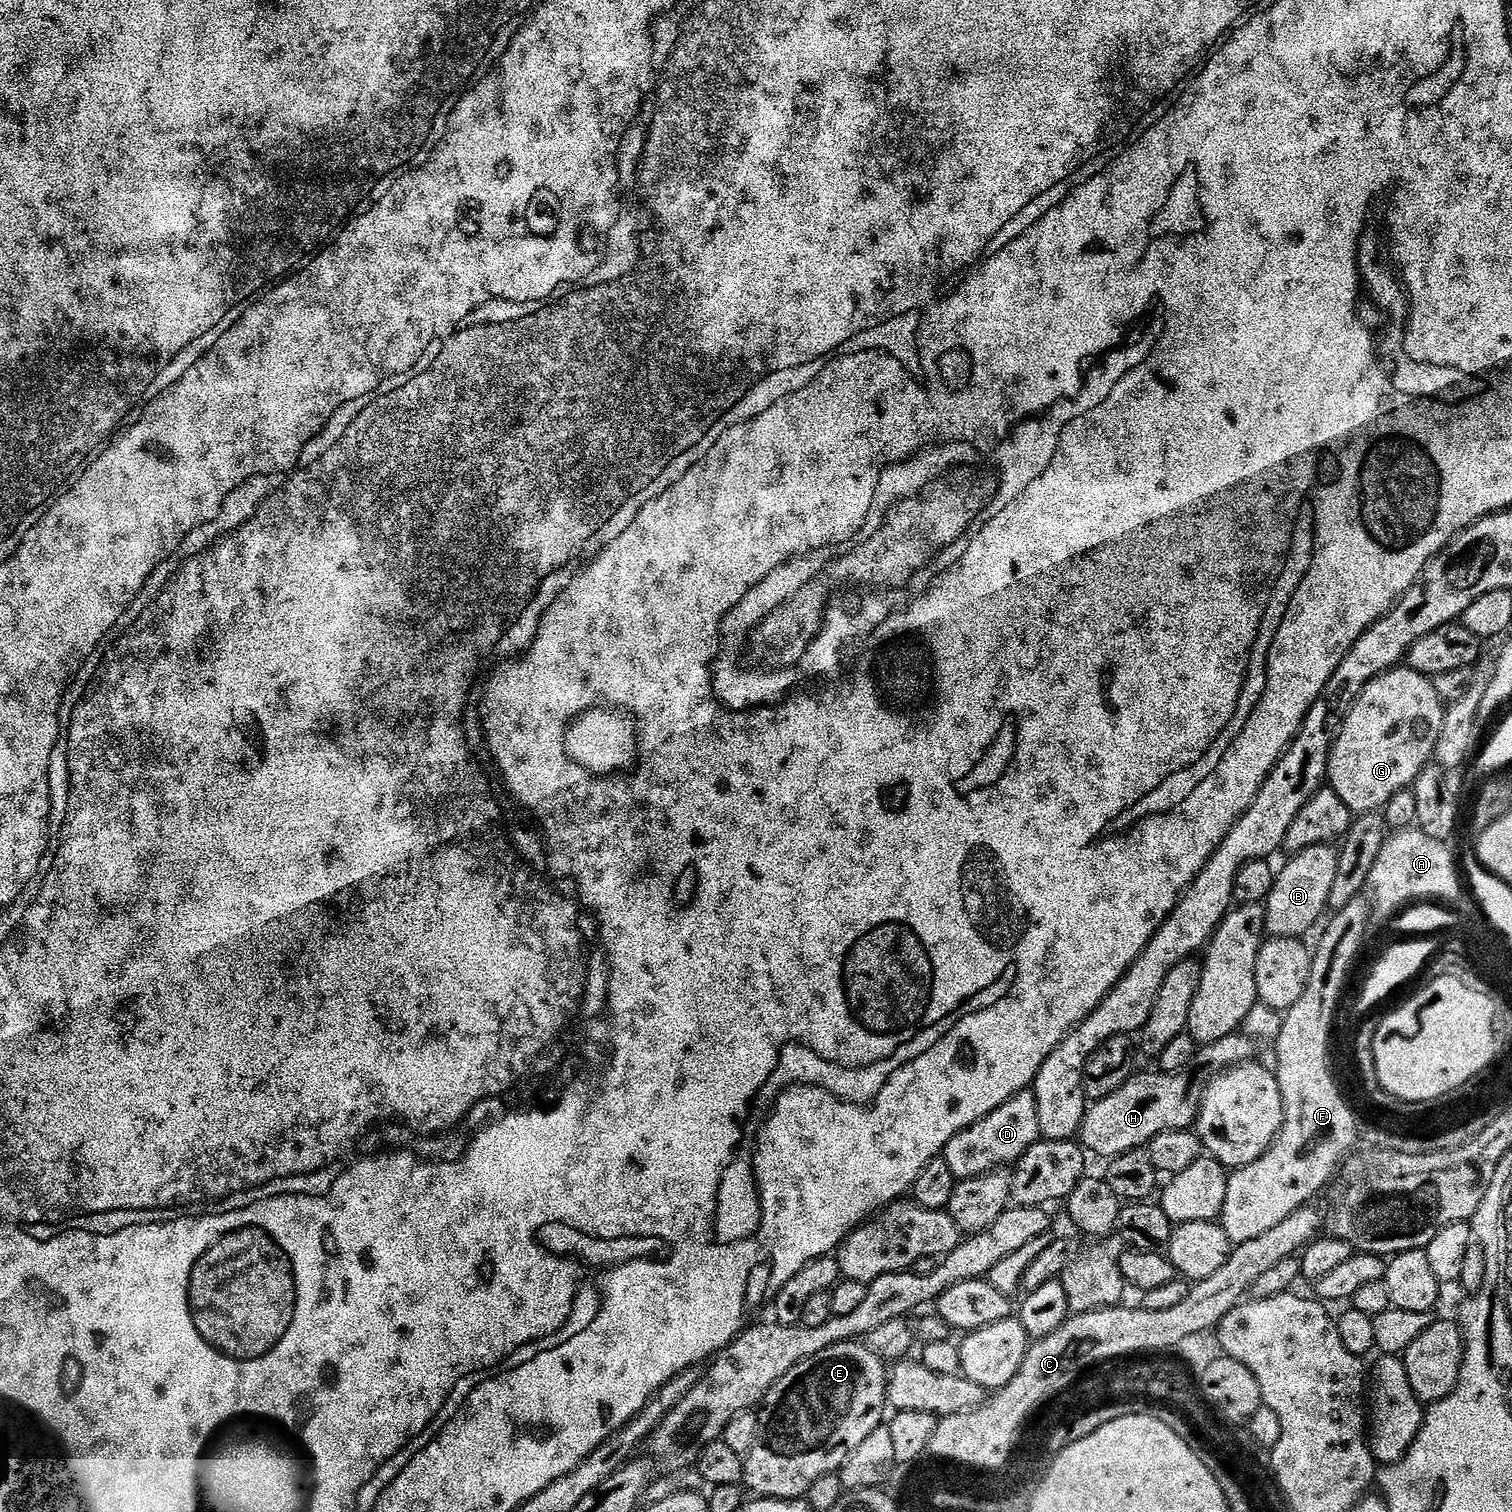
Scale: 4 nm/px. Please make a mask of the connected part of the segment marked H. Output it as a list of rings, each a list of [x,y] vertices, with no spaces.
[[[1159,1070],[1134,1074],[1114,1094],[1101,1100],[1093,1100],[1085,1107],[1084,1120],[1080,1123],[1078,1140],[1089,1153],[1097,1152],[1103,1158],[1115,1158],[1135,1148],[1145,1147],[1158,1134],[1188,1130],[1194,1124],[1194,1100],[1192,1084],[1184,1074],[1165,1074]]]

